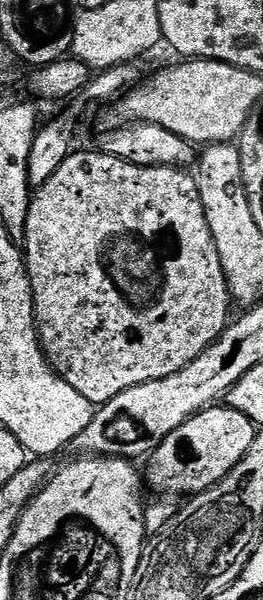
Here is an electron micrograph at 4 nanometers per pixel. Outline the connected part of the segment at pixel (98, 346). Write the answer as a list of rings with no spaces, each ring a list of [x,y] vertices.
[[[83,150],[80,154],[79,151],[72,152],[63,161],[61,168],[49,176],[47,183],[34,191],[27,217],[25,261],[31,291],[35,297],[35,324],[39,332],[39,344],[43,347],[48,364],[55,369],[56,374],[73,384],[73,388],[77,388],[85,400],[102,404],[129,388],[137,388],[137,384],[173,376],[197,360],[227,329],[227,305],[232,305],[233,299],[227,293],[227,281],[219,253],[205,220],[198,181],[192,175],[190,178],[188,171],[178,166],[138,166],[135,162],[127,162],[123,158],[95,150]]]

